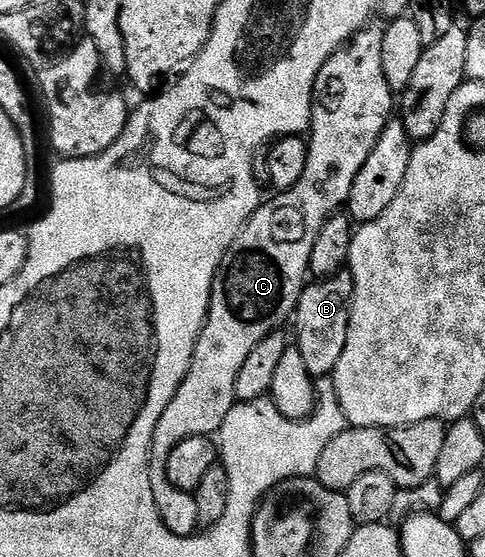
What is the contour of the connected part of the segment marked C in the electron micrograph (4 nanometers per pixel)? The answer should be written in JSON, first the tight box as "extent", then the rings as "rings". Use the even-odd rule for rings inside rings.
{"extent":[148,21,394,539],"rings":[[[376,21],[369,23],[343,47],[337,49],[326,61],[326,65],[322,65],[312,94],[312,125],[306,135],[308,156],[302,181],[298,181],[298,185],[294,185],[289,191],[273,194],[269,203],[268,200],[261,202],[238,233],[238,237],[234,237],[234,245],[230,245],[230,249],[222,257],[222,265],[216,270],[216,280],[212,283],[208,316],[198,337],[198,345],[194,345],[194,357],[190,357],[190,369],[182,385],[178,385],[174,401],[166,405],[166,413],[162,413],[154,429],[148,454],[150,493],[154,493],[154,505],[158,505],[158,517],[162,517],[162,525],[166,525],[170,533],[183,539],[197,534],[200,527],[198,501],[193,492],[170,485],[166,461],[170,461],[170,453],[174,453],[174,449],[178,449],[182,441],[190,441],[190,437],[215,436],[232,407],[237,404],[234,385],[238,382],[238,372],[250,358],[251,351],[258,346],[258,341],[266,341],[270,333],[281,330],[285,326],[283,323],[295,316],[300,294],[310,275],[308,266],[310,252],[314,250],[314,240],[318,238],[322,225],[326,225],[329,217],[337,214],[347,204],[350,189],[354,189],[354,177],[358,177],[362,165],[366,165],[374,145],[378,145],[378,137],[382,137],[382,129],[386,129],[388,120],[393,118],[394,92],[390,85],[386,85],[386,73],[382,69],[384,27],[378,24]]]}

